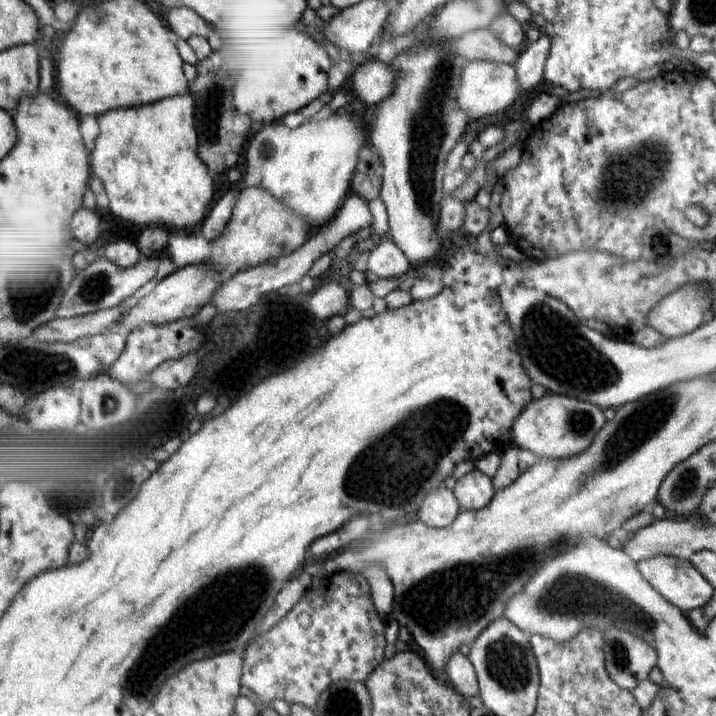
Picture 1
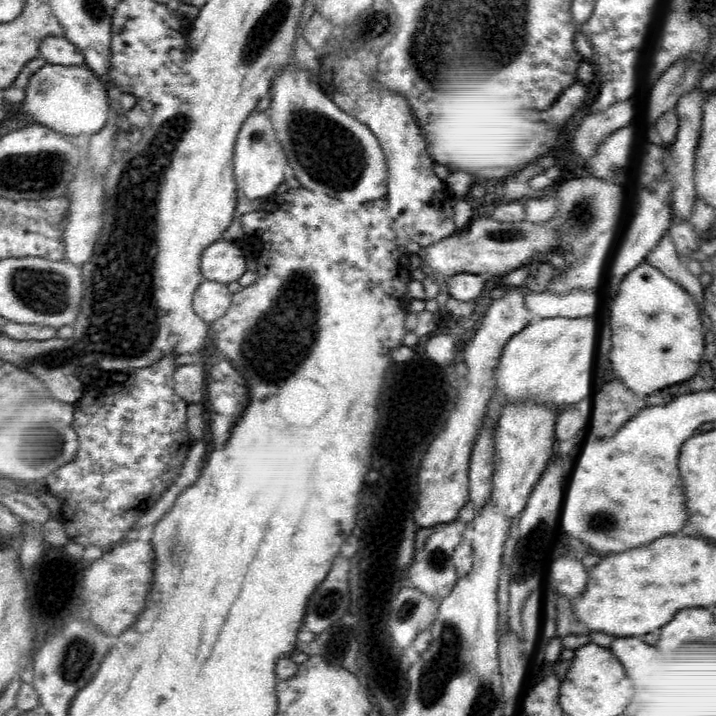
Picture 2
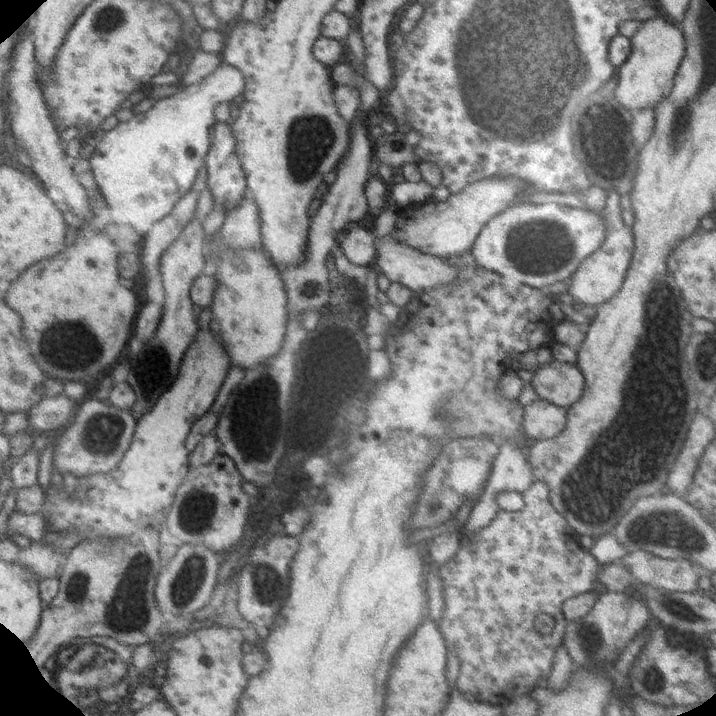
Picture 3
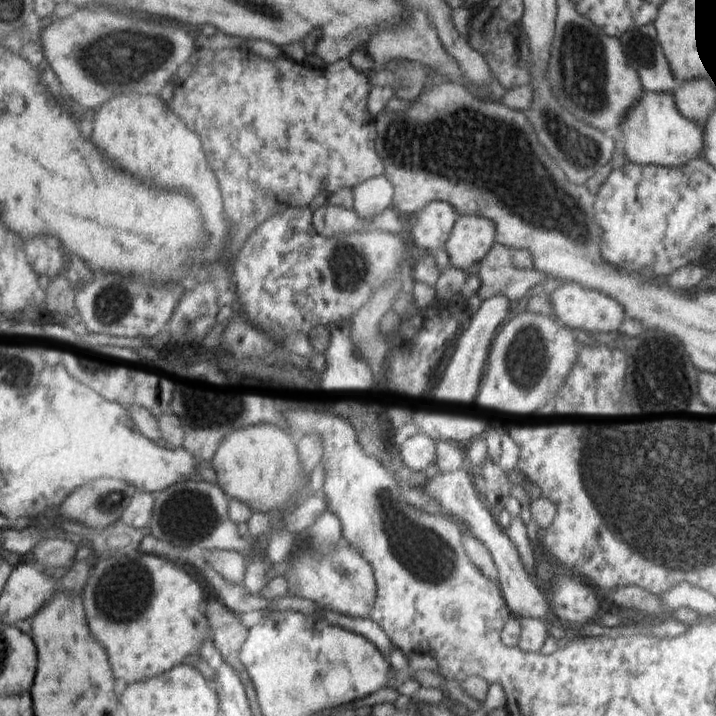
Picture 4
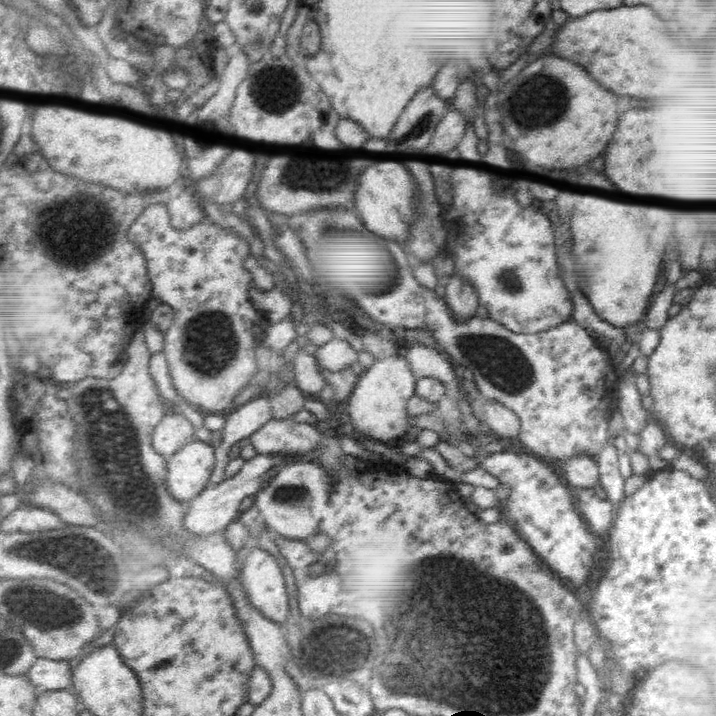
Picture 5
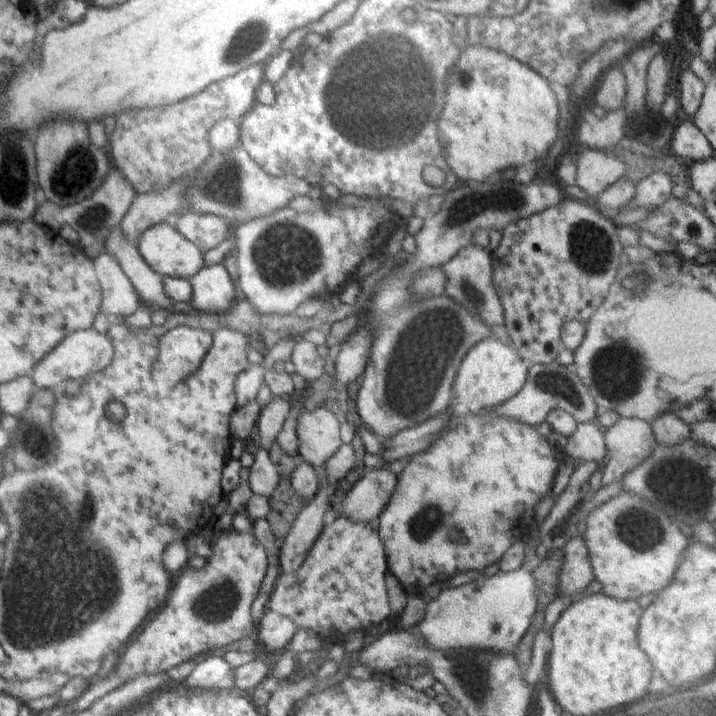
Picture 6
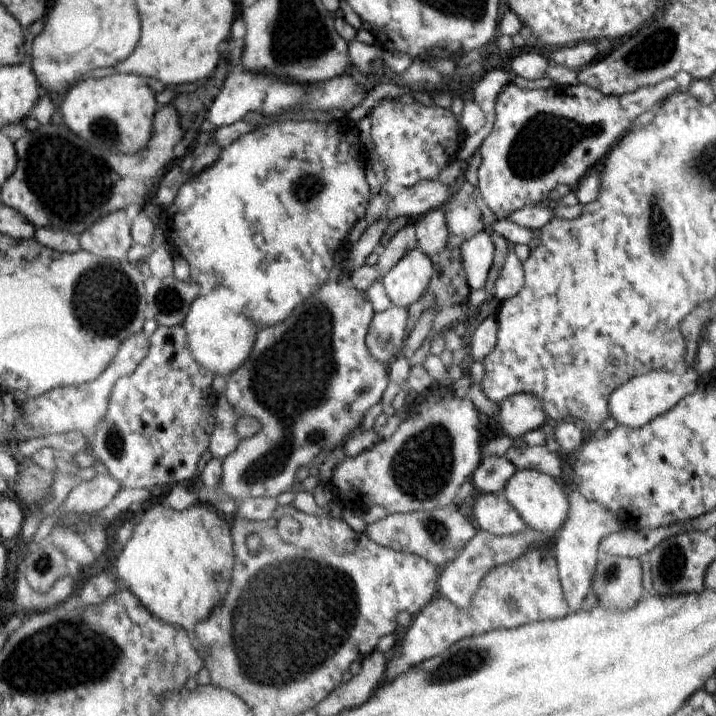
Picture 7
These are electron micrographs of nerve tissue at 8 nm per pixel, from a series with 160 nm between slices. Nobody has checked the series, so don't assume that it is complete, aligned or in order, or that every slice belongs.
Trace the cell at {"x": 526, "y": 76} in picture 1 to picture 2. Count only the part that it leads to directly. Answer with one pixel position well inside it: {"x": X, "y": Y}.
{"x": 597, "y": 124}

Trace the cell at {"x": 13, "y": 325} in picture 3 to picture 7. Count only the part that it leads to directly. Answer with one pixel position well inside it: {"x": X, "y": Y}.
{"x": 94, "y": 23}

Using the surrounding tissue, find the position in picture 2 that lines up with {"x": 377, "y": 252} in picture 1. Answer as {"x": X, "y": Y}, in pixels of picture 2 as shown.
{"x": 477, "y": 296}

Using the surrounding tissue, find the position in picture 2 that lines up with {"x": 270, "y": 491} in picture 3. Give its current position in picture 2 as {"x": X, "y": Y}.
{"x": 384, "y": 522}

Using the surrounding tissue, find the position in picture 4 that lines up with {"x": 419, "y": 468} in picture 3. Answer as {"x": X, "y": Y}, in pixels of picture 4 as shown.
{"x": 299, "y": 277}

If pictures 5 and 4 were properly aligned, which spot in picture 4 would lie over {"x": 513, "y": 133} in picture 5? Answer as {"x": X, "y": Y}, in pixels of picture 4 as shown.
{"x": 145, "y": 580}

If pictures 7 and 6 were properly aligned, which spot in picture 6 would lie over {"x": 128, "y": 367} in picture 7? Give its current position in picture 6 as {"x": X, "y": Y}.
{"x": 583, "y": 310}

